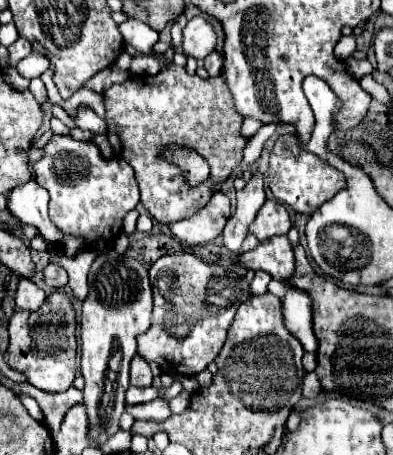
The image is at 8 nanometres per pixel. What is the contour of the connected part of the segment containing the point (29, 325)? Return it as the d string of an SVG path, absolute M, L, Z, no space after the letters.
M54 292L46 298L44 306L38 312L16 310L10 318L10 346L6 350L8 366L24 372L28 382L44 392L64 392L72 386L76 370L76 322L74 308L68 296Z

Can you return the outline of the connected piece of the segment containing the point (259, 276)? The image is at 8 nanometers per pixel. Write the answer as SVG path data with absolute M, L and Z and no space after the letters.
M258 270L250 282L250 290L252 294L264 294L266 288L268 288L268 282L270 282L270 274L268 272L262 272Z

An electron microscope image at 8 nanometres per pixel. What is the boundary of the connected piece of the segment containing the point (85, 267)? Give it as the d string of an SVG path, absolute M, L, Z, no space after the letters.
M82 252L80 256L68 260L66 256L49 256L50 262L58 262L60 266L66 268L68 272L68 286L72 289L72 294L75 299L84 301L89 292L88 273L90 271L90 262L94 262L98 254L92 252Z

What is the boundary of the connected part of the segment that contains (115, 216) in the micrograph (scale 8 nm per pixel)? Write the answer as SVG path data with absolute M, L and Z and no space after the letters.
M54 134L52 140L42 148L44 156L32 166L34 180L38 186L48 190L50 194L50 220L64 232L64 234L76 234L86 238L108 238L114 240L122 232L122 220L124 216L134 210L140 202L140 190L134 176L132 166L124 162L122 158L112 158L110 162L102 158L98 146L94 142L78 142L70 136Z

